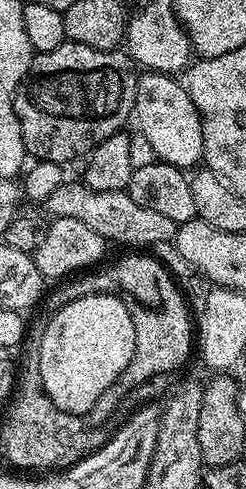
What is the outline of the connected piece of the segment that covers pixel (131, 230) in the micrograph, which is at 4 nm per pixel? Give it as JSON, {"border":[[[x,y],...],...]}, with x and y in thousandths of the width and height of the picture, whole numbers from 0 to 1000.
{"border":[[[325,368],[293,370],[244,378],[203,403],[183,405],[175,419],[199,425],[203,446],[321,448],[321,456],[354,456],[370,472],[402,472],[431,495],[524,501],[508,505],[589,505],[573,501],[638,501],[650,493],[707,491],[711,454],[549,415],[520,391],[386,391]]]}

